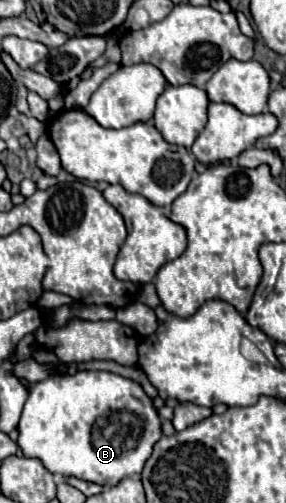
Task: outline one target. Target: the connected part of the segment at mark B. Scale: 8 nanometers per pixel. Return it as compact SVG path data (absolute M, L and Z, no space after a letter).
M113 372L53 374L31 386L17 426L17 444L27 458L39 458L53 474L77 476L101 486L119 484L127 476L141 474L153 444L163 436L153 400L139 390L133 380Z

